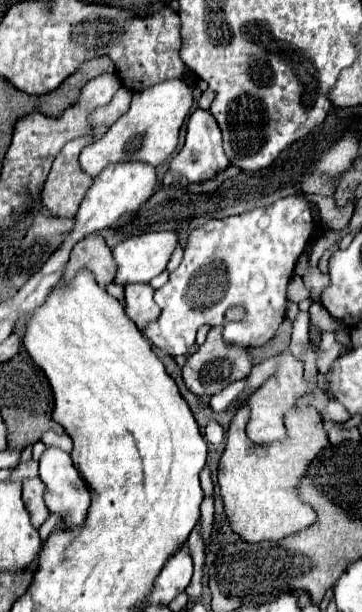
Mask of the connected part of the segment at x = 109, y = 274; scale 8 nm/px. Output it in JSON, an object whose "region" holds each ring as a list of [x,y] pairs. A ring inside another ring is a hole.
{"region":[[[93,233],[87,235],[83,241],[79,241],[73,251],[71,259],[63,271],[63,277],[73,277],[79,269],[89,269],[93,271],[97,283],[101,287],[107,287],[113,281],[115,275],[115,263],[111,257],[111,249],[107,247],[103,235]]]}

